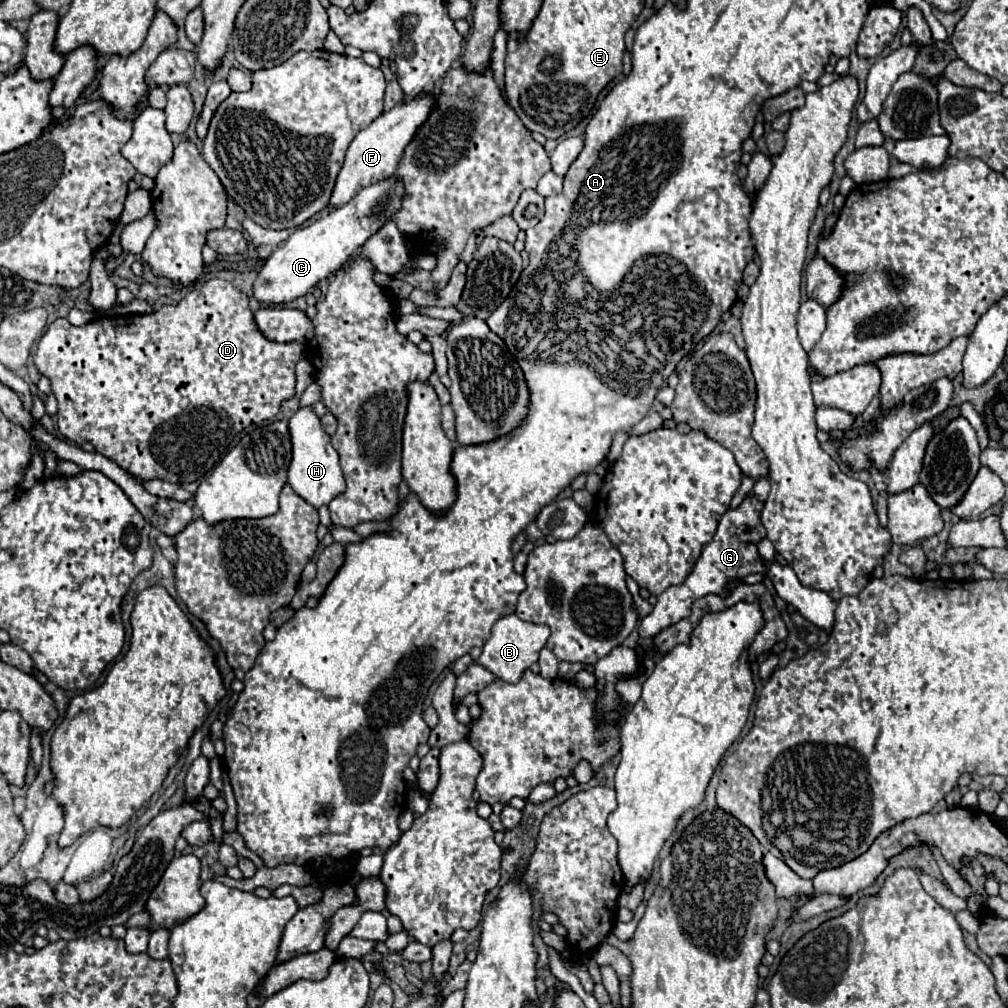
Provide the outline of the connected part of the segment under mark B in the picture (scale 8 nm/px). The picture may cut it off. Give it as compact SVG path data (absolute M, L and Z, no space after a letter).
M515 614L501 618L491 632L491 638L487 640L487 644L483 646L483 652L477 660L477 664L481 664L483 668L487 668L489 672L493 672L497 678L505 680L505 682L517 682L523 672L537 662L541 648L545 646L549 638L549 628L543 624L533 624L533 622L525 622L521 618L517 618Z

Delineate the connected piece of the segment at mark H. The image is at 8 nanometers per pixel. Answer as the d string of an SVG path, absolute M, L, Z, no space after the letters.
M299 408L289 420L291 442L293 442L293 460L289 466L289 486L311 506L321 508L333 498L345 492L343 472L339 468L339 454L331 446L331 438L323 432L321 420L311 412L311 408Z

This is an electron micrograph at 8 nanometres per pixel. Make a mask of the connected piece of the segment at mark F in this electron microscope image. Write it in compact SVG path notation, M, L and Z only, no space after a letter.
M423 94L423 98L411 98L399 102L389 112L383 112L379 118L375 118L365 130L361 130L345 154L345 164L337 176L337 184L331 194L331 204L343 206L363 186L393 176L395 170L399 168L399 158L403 158L403 150L407 148L407 142L411 142L411 138L415 138L415 130L419 130L419 126L427 122L427 114L431 114L431 94Z

